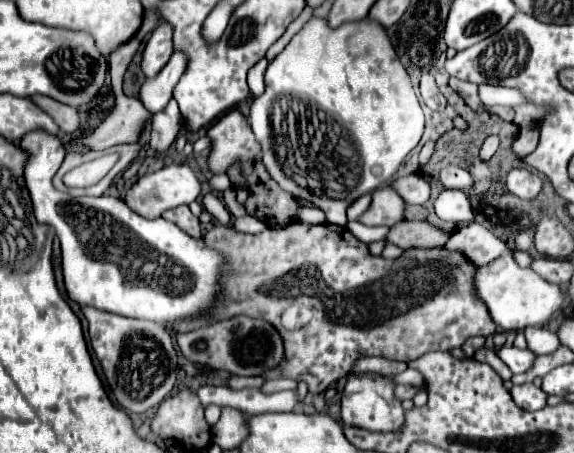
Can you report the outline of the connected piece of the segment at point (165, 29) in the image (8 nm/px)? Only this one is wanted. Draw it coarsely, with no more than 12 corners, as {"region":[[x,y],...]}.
{"region":[[160,23],[144,49],[142,71],[156,77],[174,51],[172,27]]}

